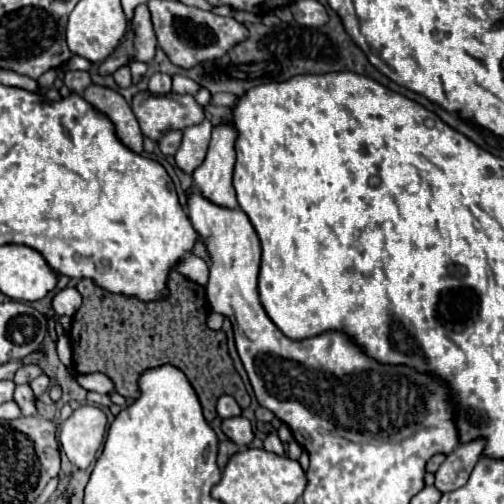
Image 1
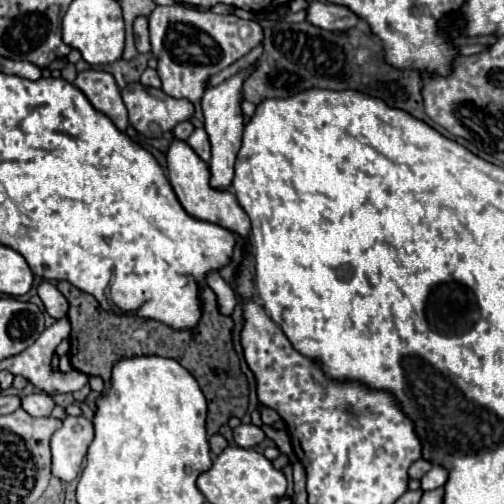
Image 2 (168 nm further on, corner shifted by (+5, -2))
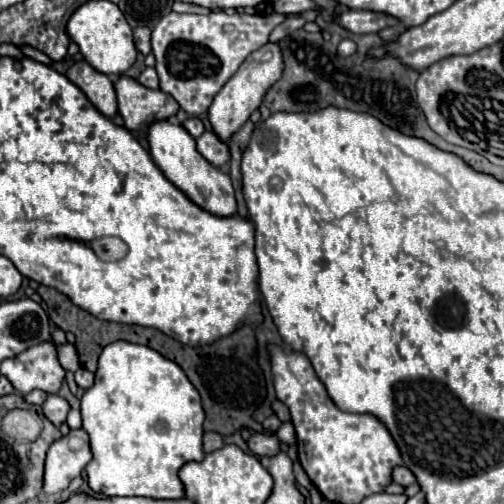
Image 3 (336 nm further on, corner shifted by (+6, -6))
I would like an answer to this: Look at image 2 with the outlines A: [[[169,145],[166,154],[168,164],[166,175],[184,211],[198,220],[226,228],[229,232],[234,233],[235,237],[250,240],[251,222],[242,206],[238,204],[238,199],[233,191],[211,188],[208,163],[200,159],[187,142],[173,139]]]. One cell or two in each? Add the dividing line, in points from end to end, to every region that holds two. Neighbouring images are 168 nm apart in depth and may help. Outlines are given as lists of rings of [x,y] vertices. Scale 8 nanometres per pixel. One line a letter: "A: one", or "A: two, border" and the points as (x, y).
A: one

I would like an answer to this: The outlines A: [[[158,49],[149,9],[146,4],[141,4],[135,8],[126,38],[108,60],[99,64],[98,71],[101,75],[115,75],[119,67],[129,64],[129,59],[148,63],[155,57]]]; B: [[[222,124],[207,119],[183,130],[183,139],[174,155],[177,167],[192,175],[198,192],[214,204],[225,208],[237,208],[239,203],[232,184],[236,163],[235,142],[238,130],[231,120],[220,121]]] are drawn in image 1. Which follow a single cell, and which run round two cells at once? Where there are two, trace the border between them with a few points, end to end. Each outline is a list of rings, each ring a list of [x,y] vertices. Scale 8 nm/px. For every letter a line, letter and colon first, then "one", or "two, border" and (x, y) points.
A: one
B: two, border (215, 122), (210, 131), (210, 140), (204, 159), (192, 174)

